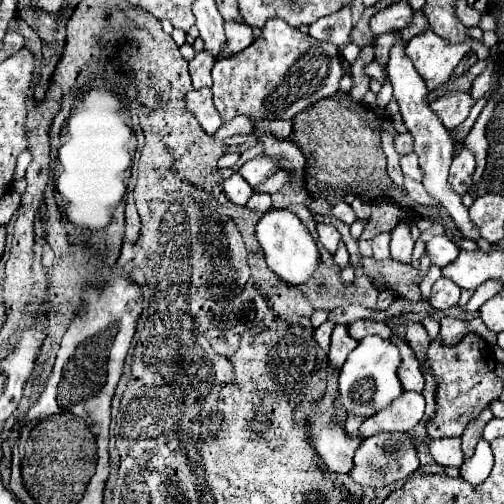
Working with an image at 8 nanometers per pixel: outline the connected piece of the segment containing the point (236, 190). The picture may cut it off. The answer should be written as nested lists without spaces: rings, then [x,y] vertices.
[[[234,173],[230,179],[224,181],[224,195],[228,201],[232,201],[234,205],[242,207],[246,205],[246,201],[252,195],[252,187],[248,183],[244,183],[244,179],[240,179],[238,173]]]

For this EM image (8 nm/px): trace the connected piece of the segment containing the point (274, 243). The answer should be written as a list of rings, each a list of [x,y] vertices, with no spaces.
[[[270,209],[268,213],[264,213],[264,217],[256,223],[256,239],[264,249],[270,271],[274,271],[280,279],[284,279],[290,285],[300,285],[308,281],[318,269],[320,253],[316,243],[308,229],[300,223],[300,219],[288,209]]]

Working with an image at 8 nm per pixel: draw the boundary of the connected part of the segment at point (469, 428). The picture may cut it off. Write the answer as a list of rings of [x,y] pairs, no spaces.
[[[486,409],[484,413],[480,413],[476,419],[472,419],[468,425],[466,425],[466,431],[462,433],[462,451],[466,457],[472,457],[474,455],[474,447],[478,443],[478,439],[482,437],[482,431],[484,431],[484,425],[492,419],[492,411]]]

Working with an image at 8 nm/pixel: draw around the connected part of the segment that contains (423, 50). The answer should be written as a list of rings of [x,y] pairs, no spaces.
[[[432,29],[410,39],[406,47],[406,55],[412,59],[418,75],[424,79],[430,91],[446,83],[462,57],[470,52],[476,53],[480,60],[490,56],[490,50],[481,41],[466,39],[450,43]]]

